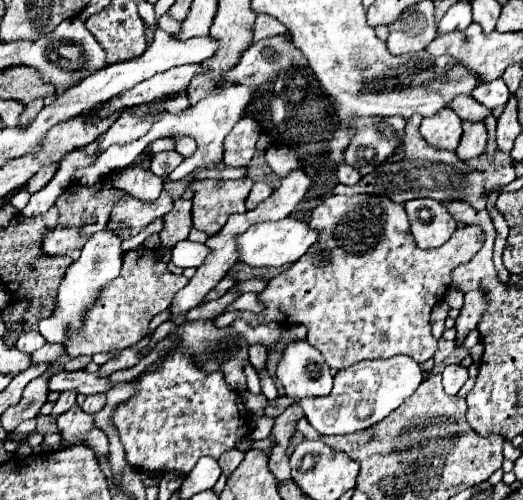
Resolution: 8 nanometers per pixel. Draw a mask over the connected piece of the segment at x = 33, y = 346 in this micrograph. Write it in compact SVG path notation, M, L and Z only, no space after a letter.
M36 329L22 333L22 335L18 337L18 343L16 343L16 347L18 347L20 351L24 351L24 353L34 353L34 351L38 351L38 349L44 347L44 345L46 345L46 339L44 339Z

